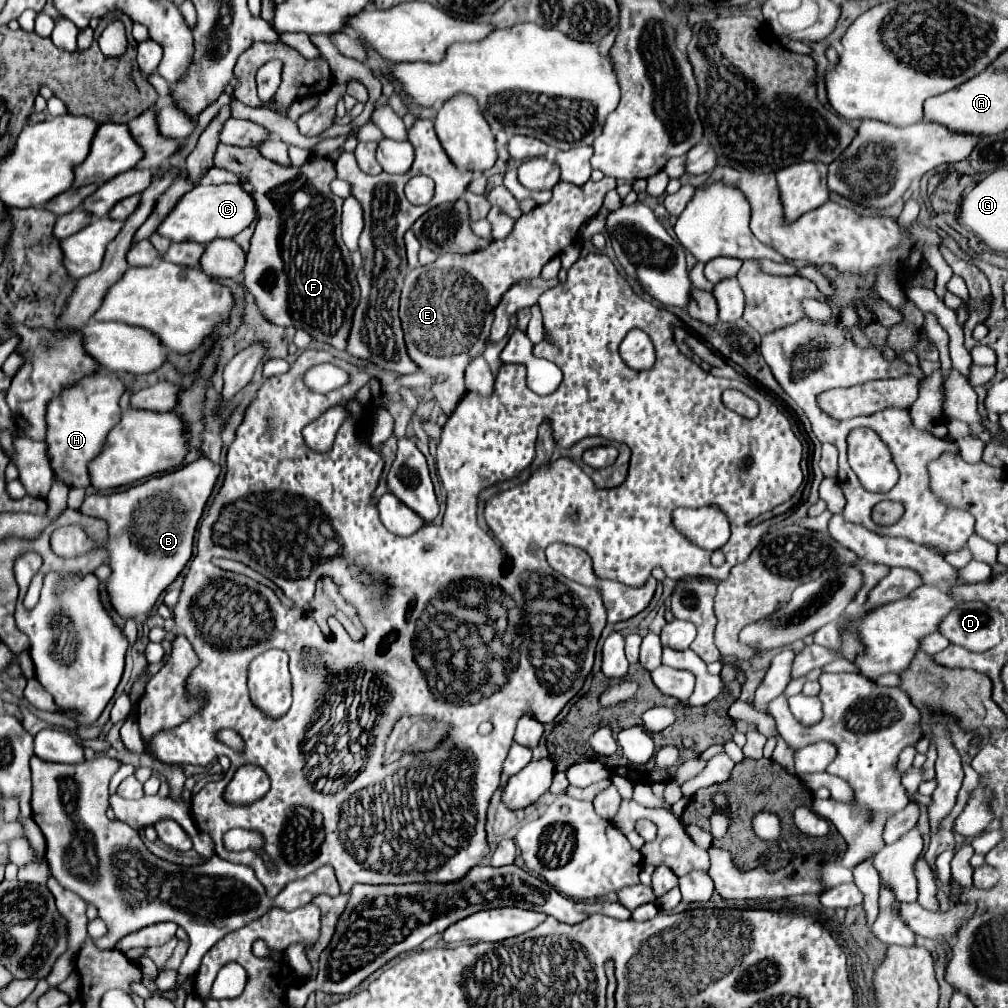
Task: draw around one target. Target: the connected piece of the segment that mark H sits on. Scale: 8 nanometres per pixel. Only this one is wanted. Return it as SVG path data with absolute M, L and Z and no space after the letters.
M97 373L83 377L77 385L63 391L61 397L53 399L47 409L47 443L49 443L49 461L55 477L69 487L91 489L89 481L89 461L101 453L105 437L113 425L121 419L119 397L125 393L117 373Z

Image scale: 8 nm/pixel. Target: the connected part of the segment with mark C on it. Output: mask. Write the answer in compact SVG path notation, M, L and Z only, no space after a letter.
M241 183L223 185L199 185L185 193L169 217L159 225L157 233L169 237L173 243L195 241L207 245L213 239L231 239L255 221L257 209L251 193L247 193Z

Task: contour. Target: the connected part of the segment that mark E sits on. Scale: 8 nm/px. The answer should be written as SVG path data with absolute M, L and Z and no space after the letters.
M603 177L597 183L587 181L585 185L569 185L559 181L553 187L551 201L523 213L509 237L493 241L487 249L469 255L443 253L437 261L415 267L407 273L399 307L405 343L409 357L427 375L447 375L445 383L431 387L437 403L447 415L453 413L465 395L463 371L467 363L483 355L497 301L517 281L539 277L549 259L557 257L567 245L575 243L579 227L597 215L603 205L603 197L611 189L615 189L613 177Z

